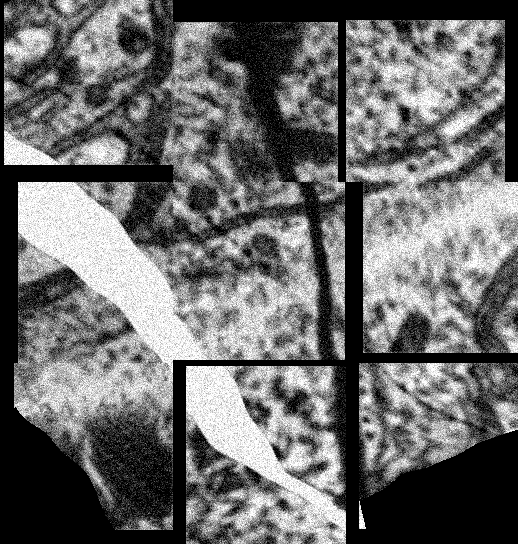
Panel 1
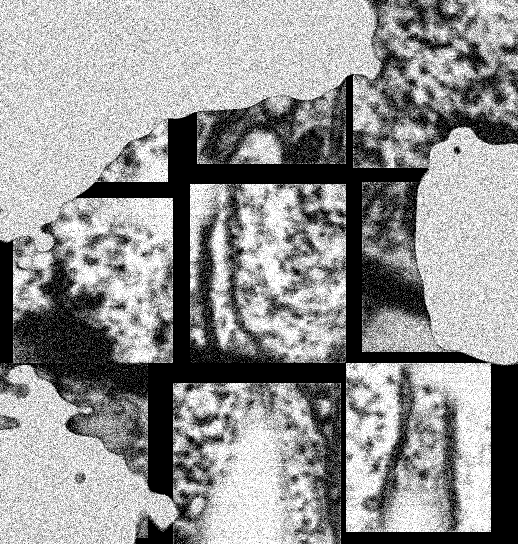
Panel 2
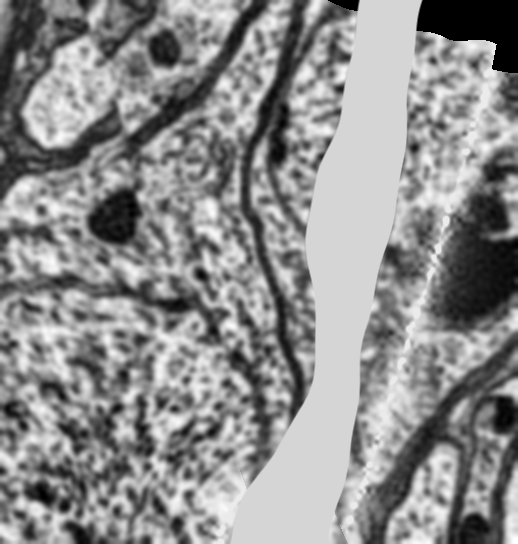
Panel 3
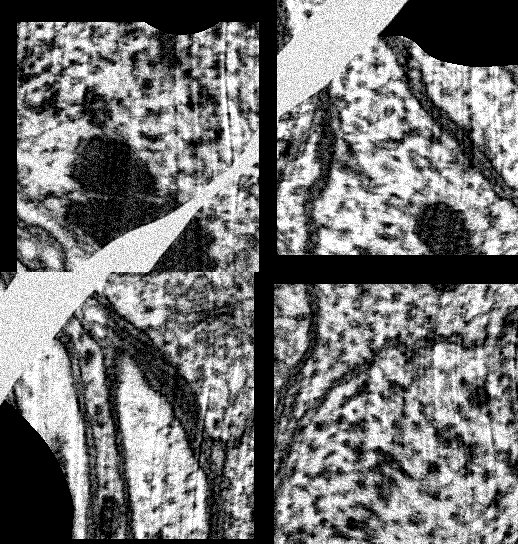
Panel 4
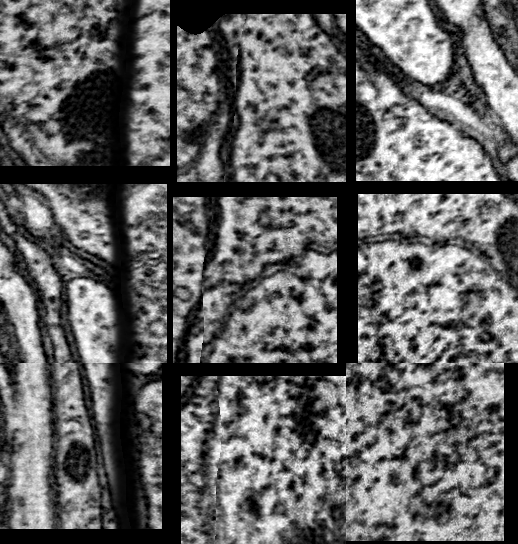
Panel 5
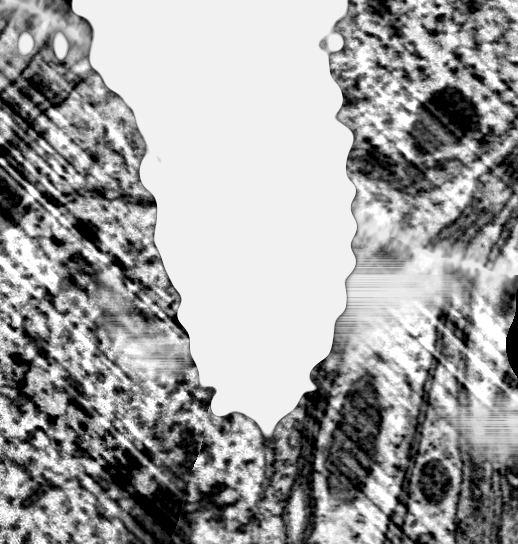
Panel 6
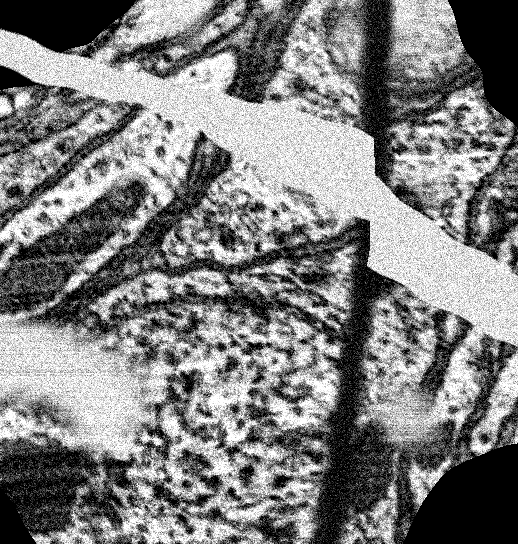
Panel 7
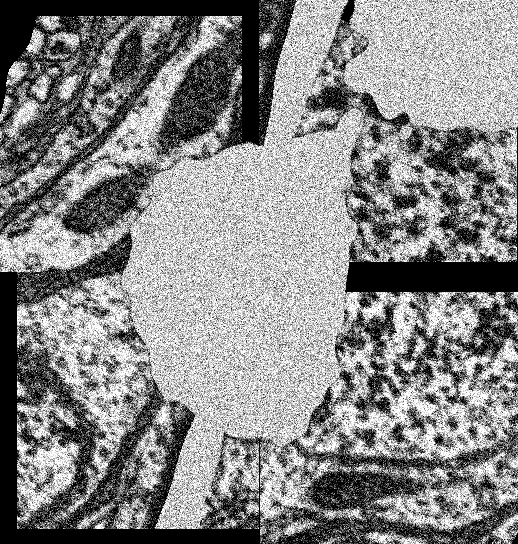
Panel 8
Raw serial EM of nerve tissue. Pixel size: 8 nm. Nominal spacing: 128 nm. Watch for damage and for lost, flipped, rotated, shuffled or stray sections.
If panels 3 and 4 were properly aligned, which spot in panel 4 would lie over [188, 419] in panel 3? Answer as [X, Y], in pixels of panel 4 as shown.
[368, 474]

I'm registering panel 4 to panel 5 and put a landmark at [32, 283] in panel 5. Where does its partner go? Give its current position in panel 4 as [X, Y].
[70, 332]

